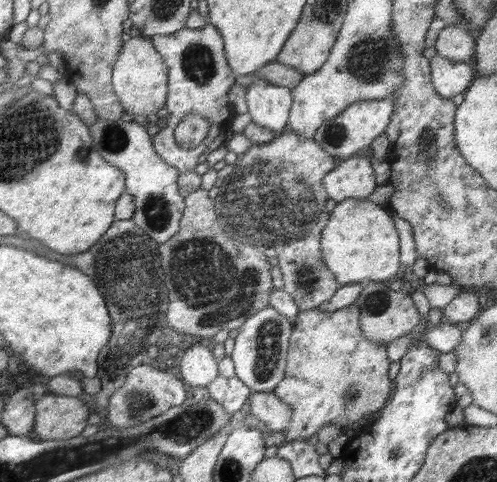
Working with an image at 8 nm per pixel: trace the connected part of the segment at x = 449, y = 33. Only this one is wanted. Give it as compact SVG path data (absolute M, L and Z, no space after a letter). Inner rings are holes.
M449 25L438 34L433 47L446 60L469 63L476 57L476 36L464 25Z

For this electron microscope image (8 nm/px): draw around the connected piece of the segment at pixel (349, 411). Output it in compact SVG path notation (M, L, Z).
M354 304L344 310L326 312L318 308L300 311L293 322L294 340L289 340L290 372L285 372L280 384L273 393L292 409L289 425L282 432L287 442L307 440L316 436L326 424L348 427L366 414L376 413L390 396L392 380L388 378L388 348L386 345L369 341L361 329L361 312Z

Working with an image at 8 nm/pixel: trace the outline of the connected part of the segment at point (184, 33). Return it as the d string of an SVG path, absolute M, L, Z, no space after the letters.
M211 23L202 29L184 28L177 34L159 35L152 40L170 68L170 94L166 106L170 112L169 123L154 136L155 148L168 164L186 174L196 170L201 165L200 158L210 152L208 148L216 138L231 129L236 113L230 102L230 92L239 78L230 65L225 38Z

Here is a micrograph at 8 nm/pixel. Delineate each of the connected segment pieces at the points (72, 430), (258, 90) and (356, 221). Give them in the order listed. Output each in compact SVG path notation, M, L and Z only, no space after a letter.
M44 394L37 409L35 432L42 440L73 439L90 426L90 408L74 396Z
M256 79L245 94L252 123L276 132L289 124L292 97L285 85L275 85L266 79Z
M346 199L343 202L337 202L336 207L333 209L332 214L329 215L330 224L326 223L325 230L322 231L321 238L321 255L326 256L326 264L330 264L330 272L334 274L336 279L340 282L340 285L352 284L352 282L362 282L362 280L370 280L374 278L374 281L385 281L388 282L388 278L392 278L398 268L400 268L400 262L398 262L398 232L396 232L396 227L390 214L386 210L382 210L378 203L370 202L366 199Z

